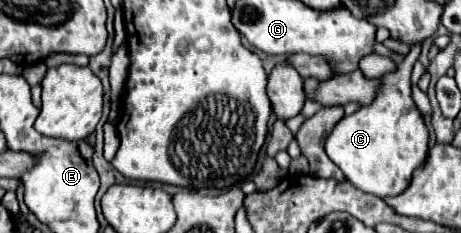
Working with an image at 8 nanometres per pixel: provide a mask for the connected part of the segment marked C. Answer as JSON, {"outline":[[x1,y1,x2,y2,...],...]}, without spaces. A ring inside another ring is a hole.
{"outline":[[417,43,407,53,405,61,399,63,397,71,383,75,383,85,375,101,367,107,359,107,353,115,343,117,325,141,329,159,343,175,357,189,379,199,403,193,413,179,413,171,421,167,429,155,429,131,411,99,411,69,415,61]]}

